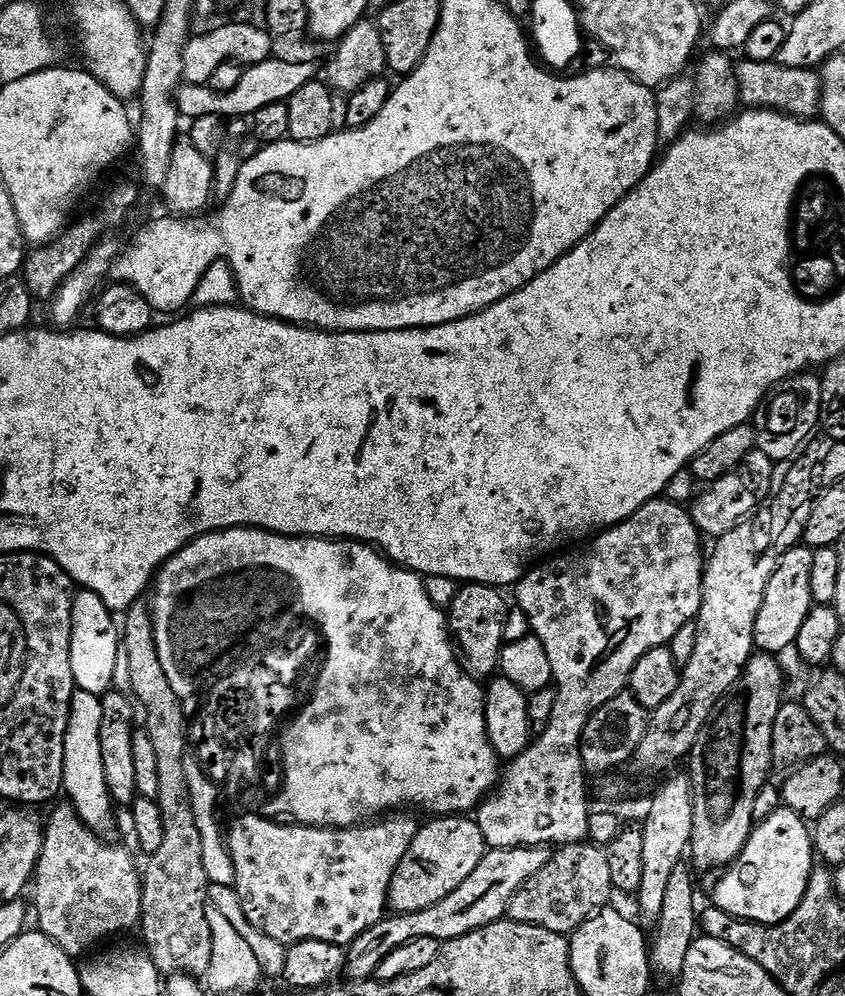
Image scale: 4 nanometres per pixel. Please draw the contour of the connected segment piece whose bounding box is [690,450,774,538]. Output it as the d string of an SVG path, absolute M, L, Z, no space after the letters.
M757 450L751 452L736 467L736 471L707 485L690 505L692 521L696 523L696 529L705 537L719 538L730 534L730 530L734 530L739 524L749 519L761 507L762 502L773 495L772 468L774 468L774 462L766 458L766 454Z

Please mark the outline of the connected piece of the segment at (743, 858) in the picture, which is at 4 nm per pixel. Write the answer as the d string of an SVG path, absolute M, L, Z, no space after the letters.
M782 806L753 827L742 854L734 864L723 869L724 877L713 890L711 903L734 919L747 920L749 924L782 922L798 910L817 860L809 821Z

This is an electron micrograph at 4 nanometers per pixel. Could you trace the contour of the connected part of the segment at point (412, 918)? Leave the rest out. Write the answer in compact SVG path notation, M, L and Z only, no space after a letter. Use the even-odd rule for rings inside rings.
M548 846L538 848L494 848L478 862L474 874L454 890L442 902L417 912L402 912L389 915L370 926L354 943L346 948L346 976L351 980L371 980L375 977L382 958L390 955L390 950L414 942L414 938L434 938L441 942L462 938L479 928L490 926L505 919L508 907L527 880L534 878L542 866L552 857L553 849ZM348 972L348 975L347 975Z

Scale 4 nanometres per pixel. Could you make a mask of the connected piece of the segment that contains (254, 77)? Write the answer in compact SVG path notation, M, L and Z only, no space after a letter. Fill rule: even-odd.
M270 58L266 62L249 64L244 68L242 79L236 83L234 90L218 92L202 84L181 83L176 89L176 109L180 111L185 121L191 122L207 116L219 116L225 121L250 118L262 110L262 106L283 104L291 96L298 94L302 86L317 79L318 73L310 61L304 60L299 64L296 60L276 60Z

